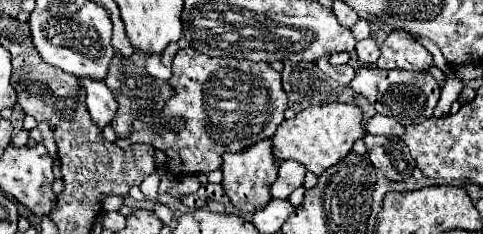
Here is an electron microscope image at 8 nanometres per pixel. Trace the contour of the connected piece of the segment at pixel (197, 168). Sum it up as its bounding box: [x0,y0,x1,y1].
[130,48,288,176]

